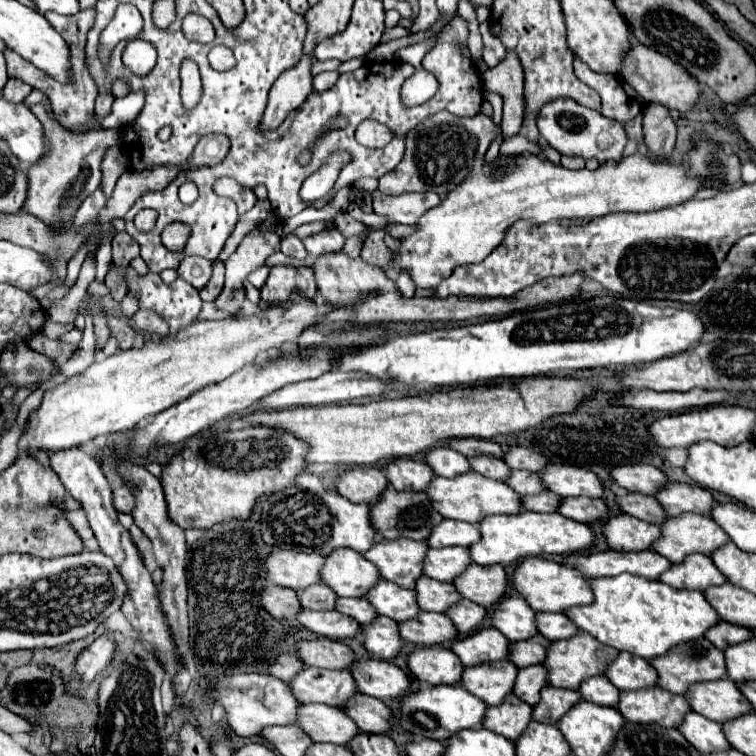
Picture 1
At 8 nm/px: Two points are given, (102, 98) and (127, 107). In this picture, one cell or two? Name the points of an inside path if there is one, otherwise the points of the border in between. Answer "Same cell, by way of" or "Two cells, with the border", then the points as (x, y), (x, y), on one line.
Two cells, with the border (94, 114), (98, 115), (99, 117), (107, 116), (111, 112), (113, 103), (116, 99)

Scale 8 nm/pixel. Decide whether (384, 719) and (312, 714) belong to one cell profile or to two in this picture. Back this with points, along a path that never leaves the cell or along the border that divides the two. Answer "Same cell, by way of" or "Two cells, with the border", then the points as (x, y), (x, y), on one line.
Two cells, with the border (341, 708), (353, 720), (353, 723), (357, 725), (357, 727), (360, 729), (360, 732)

